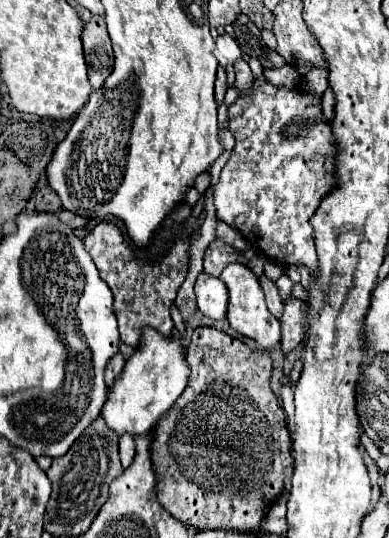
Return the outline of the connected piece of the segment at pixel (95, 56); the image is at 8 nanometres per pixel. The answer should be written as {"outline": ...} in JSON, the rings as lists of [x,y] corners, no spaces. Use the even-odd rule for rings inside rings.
{"outline":[[[92,16],[90,22],[82,30],[84,54],[88,64],[88,76],[94,90],[100,90],[104,80],[110,76],[114,66],[114,54],[110,36],[106,32],[106,22],[102,16]]]}

